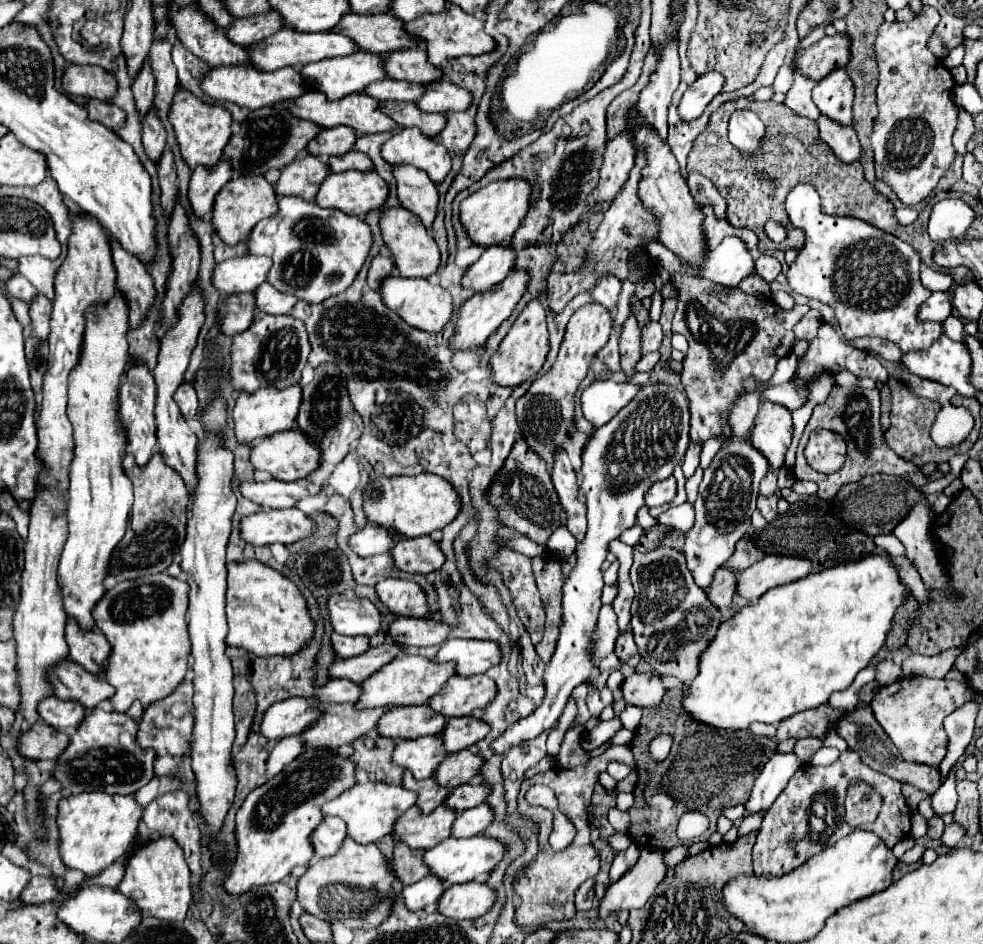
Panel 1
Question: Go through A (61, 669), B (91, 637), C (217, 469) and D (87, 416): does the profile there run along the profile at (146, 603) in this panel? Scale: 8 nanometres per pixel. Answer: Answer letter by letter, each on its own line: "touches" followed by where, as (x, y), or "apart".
A: touches (109, 684)
B: touches (107, 642)
C: touches (186, 625)
D: touches (94, 606)

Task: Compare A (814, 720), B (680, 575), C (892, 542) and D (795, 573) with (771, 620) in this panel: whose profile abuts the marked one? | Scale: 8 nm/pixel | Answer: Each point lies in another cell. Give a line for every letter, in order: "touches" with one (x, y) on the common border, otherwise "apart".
A: touches (800, 712)
B: touches (699, 655)
C: touches (886, 553)
D: touches (777, 586)

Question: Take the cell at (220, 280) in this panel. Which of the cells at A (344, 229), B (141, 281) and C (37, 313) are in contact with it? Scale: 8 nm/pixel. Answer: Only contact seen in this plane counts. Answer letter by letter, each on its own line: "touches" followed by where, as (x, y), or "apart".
A: touches (266, 257)
B: apart
C: apart

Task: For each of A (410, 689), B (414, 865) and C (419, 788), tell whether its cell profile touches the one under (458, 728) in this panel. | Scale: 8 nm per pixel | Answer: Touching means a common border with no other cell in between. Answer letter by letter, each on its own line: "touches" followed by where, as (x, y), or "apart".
A: apart
B: apart
C: apart

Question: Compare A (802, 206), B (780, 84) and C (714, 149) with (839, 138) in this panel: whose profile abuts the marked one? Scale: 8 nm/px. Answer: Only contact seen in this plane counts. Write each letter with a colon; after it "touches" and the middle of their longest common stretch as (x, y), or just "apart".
A: apart
B: apart
C: touches (831, 148)

